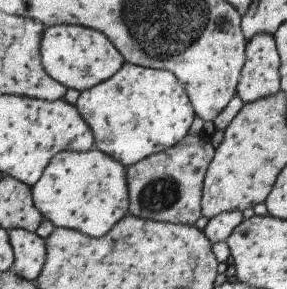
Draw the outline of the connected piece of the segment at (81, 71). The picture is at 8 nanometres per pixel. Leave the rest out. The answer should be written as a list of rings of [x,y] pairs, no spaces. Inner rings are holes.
[[[57,24],[45,29],[41,41],[41,55],[45,71],[66,88],[83,92],[113,77],[123,64],[124,57],[113,42],[101,31],[77,24]]]

